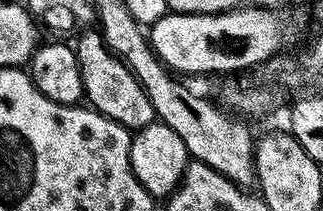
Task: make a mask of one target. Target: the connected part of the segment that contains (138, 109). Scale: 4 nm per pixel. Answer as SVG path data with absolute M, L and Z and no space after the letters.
M101 32L84 34L79 39L78 45L76 44L76 52L86 87L85 98L97 112L103 113L108 119L120 123L131 131L147 129L149 125L155 124L154 107L144 87L138 82L137 75L130 70L121 57L106 46Z

